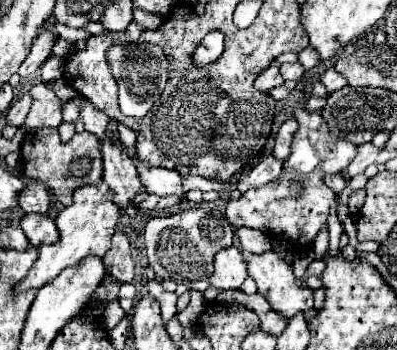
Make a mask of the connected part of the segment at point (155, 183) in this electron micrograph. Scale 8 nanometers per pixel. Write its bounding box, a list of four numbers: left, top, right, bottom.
[126,149,186,199]

